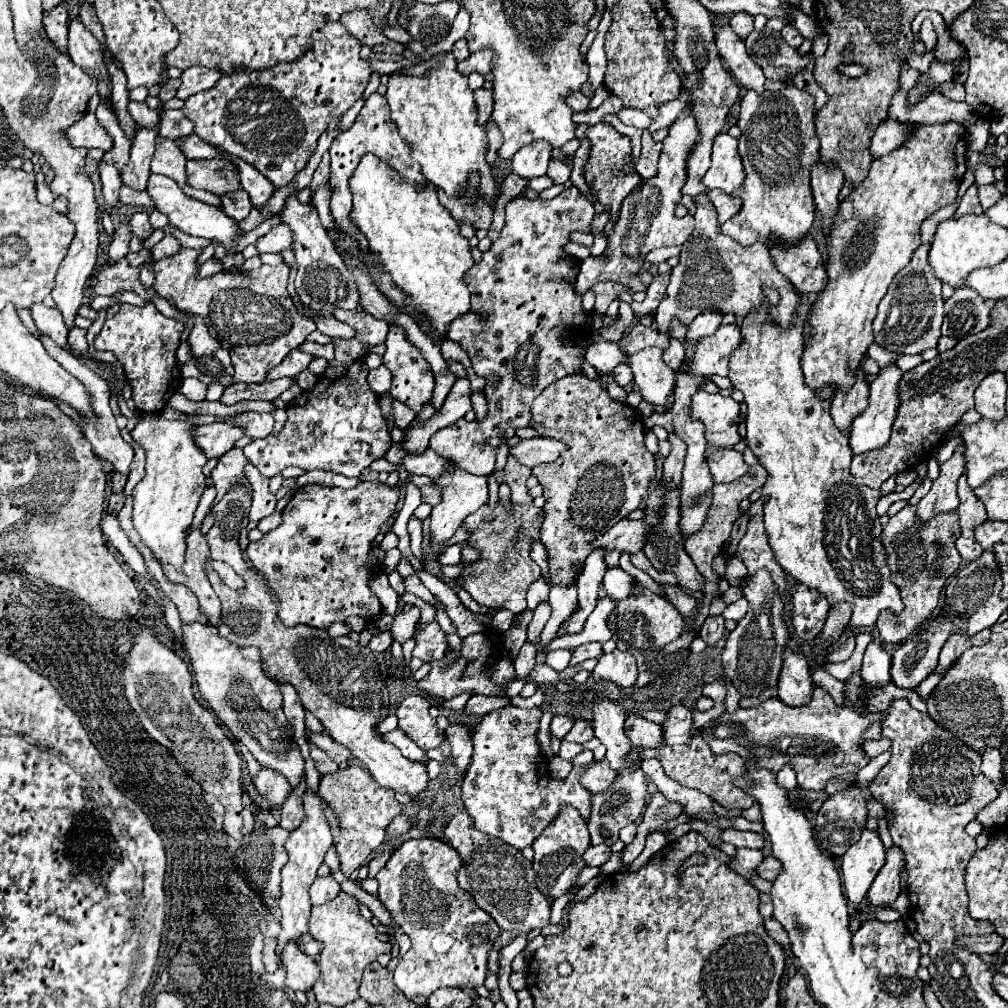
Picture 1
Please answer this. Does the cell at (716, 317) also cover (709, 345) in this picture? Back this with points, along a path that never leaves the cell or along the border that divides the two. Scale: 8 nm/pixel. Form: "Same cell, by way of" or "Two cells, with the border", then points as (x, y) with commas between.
Two cells, with the border (686, 358), (693, 355), (695, 352), (694, 346), (698, 343), (699, 339), (702, 339), (704, 336), (711, 336), (721, 327)

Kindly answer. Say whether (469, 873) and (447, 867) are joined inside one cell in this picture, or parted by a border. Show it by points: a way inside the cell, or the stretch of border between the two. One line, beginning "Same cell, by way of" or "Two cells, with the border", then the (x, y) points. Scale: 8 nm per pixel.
Two cells, with the border (442, 836), (446, 844), (449, 844), (459, 854), (461, 866), (457, 873), (457, 881), (460, 888), (471, 894), (474, 902), (482, 910), (485, 910)

